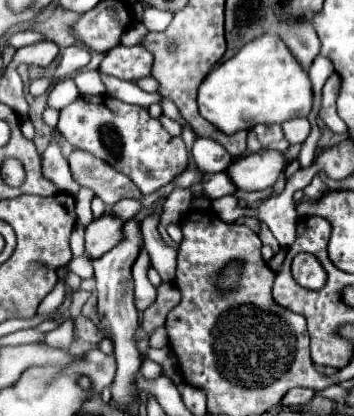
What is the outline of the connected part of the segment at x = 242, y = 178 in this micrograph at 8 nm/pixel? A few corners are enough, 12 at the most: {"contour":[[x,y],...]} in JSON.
{"contour":[[278,150],[234,160],[228,176],[238,190],[272,188],[286,168]]}

